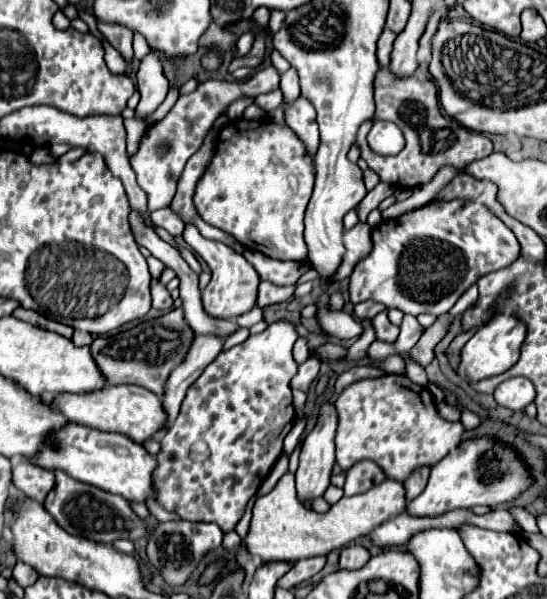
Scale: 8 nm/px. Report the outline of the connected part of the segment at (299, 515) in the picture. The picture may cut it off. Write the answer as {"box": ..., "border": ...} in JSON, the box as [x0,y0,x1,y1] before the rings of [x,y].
{"box":[246,473,406,563],"border":[[[286,473],[268,495],[256,497],[246,545],[248,551],[252,555],[260,555],[264,563],[298,561],[306,557],[328,555],[330,551],[344,547],[346,543],[362,535],[368,535],[372,529],[382,525],[386,519],[402,513],[404,509],[406,509],[404,485],[394,479],[384,479],[380,485],[374,485],[366,493],[354,497],[342,497],[326,513],[314,513],[298,501],[294,475]]]}

